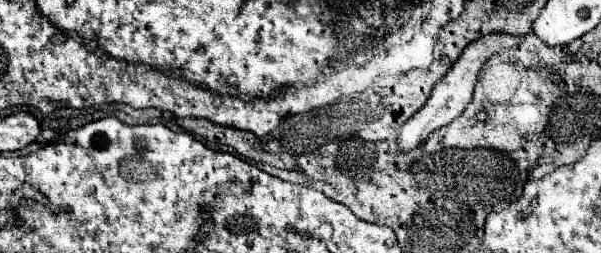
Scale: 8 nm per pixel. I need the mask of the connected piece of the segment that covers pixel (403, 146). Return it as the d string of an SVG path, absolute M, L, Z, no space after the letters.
M487 34L483 38L479 38L477 42L469 44L461 58L453 64L453 68L447 72L447 76L443 76L443 80L439 80L427 100L427 104L407 122L401 126L399 130L399 136L397 136L397 146L401 152L411 152L415 148L419 148L429 136L431 132L447 126L449 122L453 122L465 108L467 104L471 102L471 96L473 96L473 86L475 86L475 80L477 80L477 72L481 70L481 66L487 62L487 58L491 58L493 54L497 52L503 52L507 48L511 48L513 44L517 42L515 36L509 36L509 34Z

